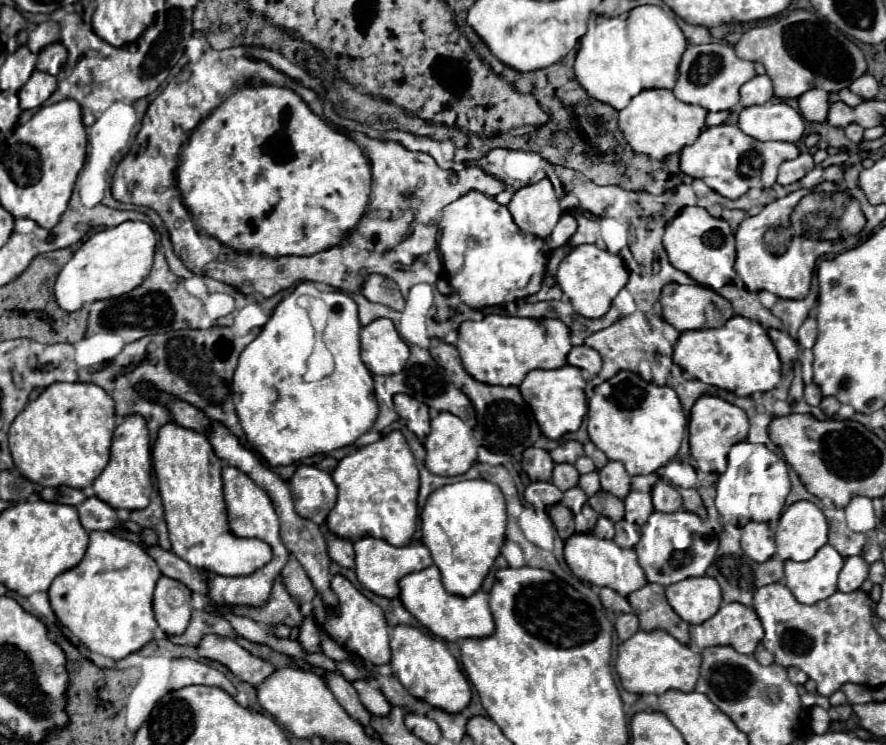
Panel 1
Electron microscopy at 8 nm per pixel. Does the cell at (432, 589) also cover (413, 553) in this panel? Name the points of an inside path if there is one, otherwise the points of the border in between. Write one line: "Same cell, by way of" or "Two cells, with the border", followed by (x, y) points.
Two cells, with the border (399, 597), (398, 582), (406, 574), (411, 574), (433, 565)

